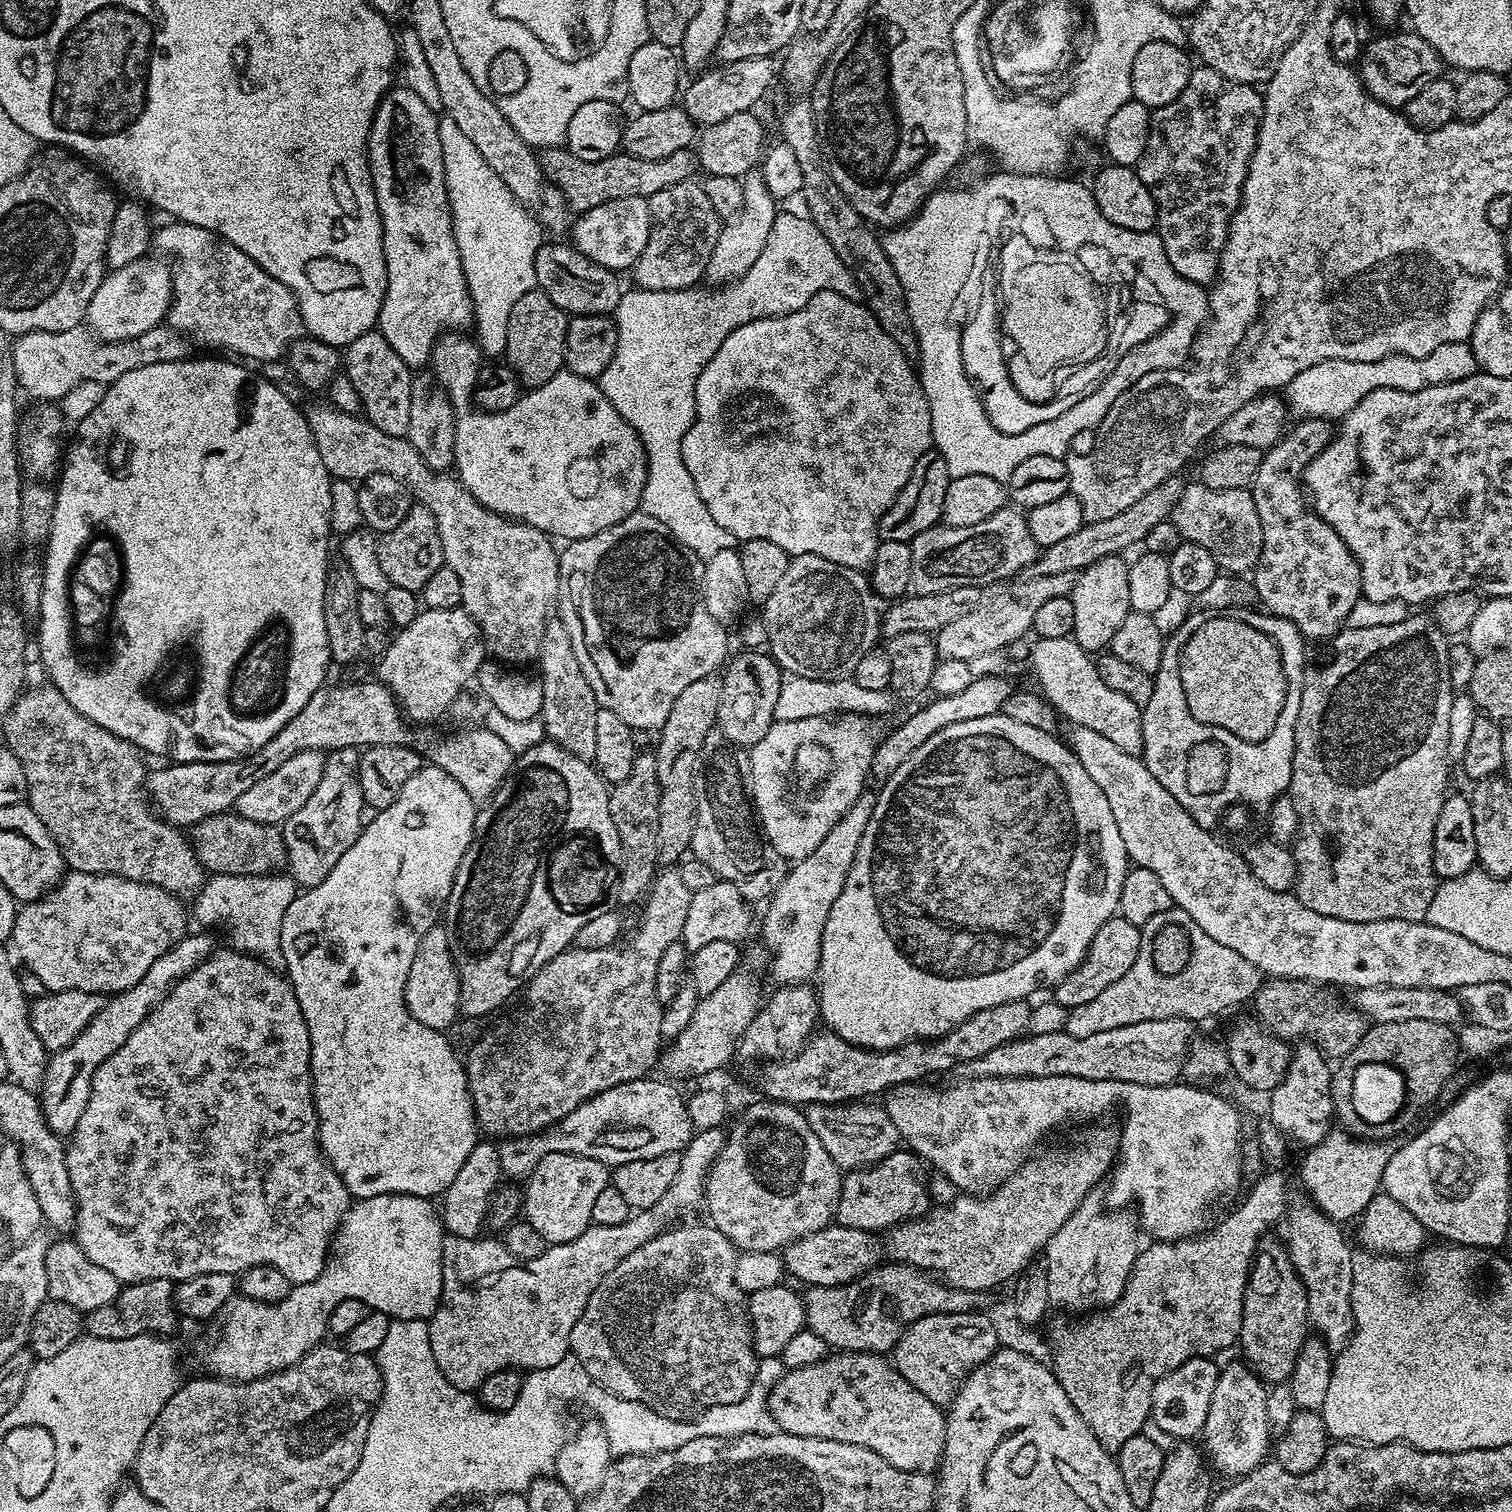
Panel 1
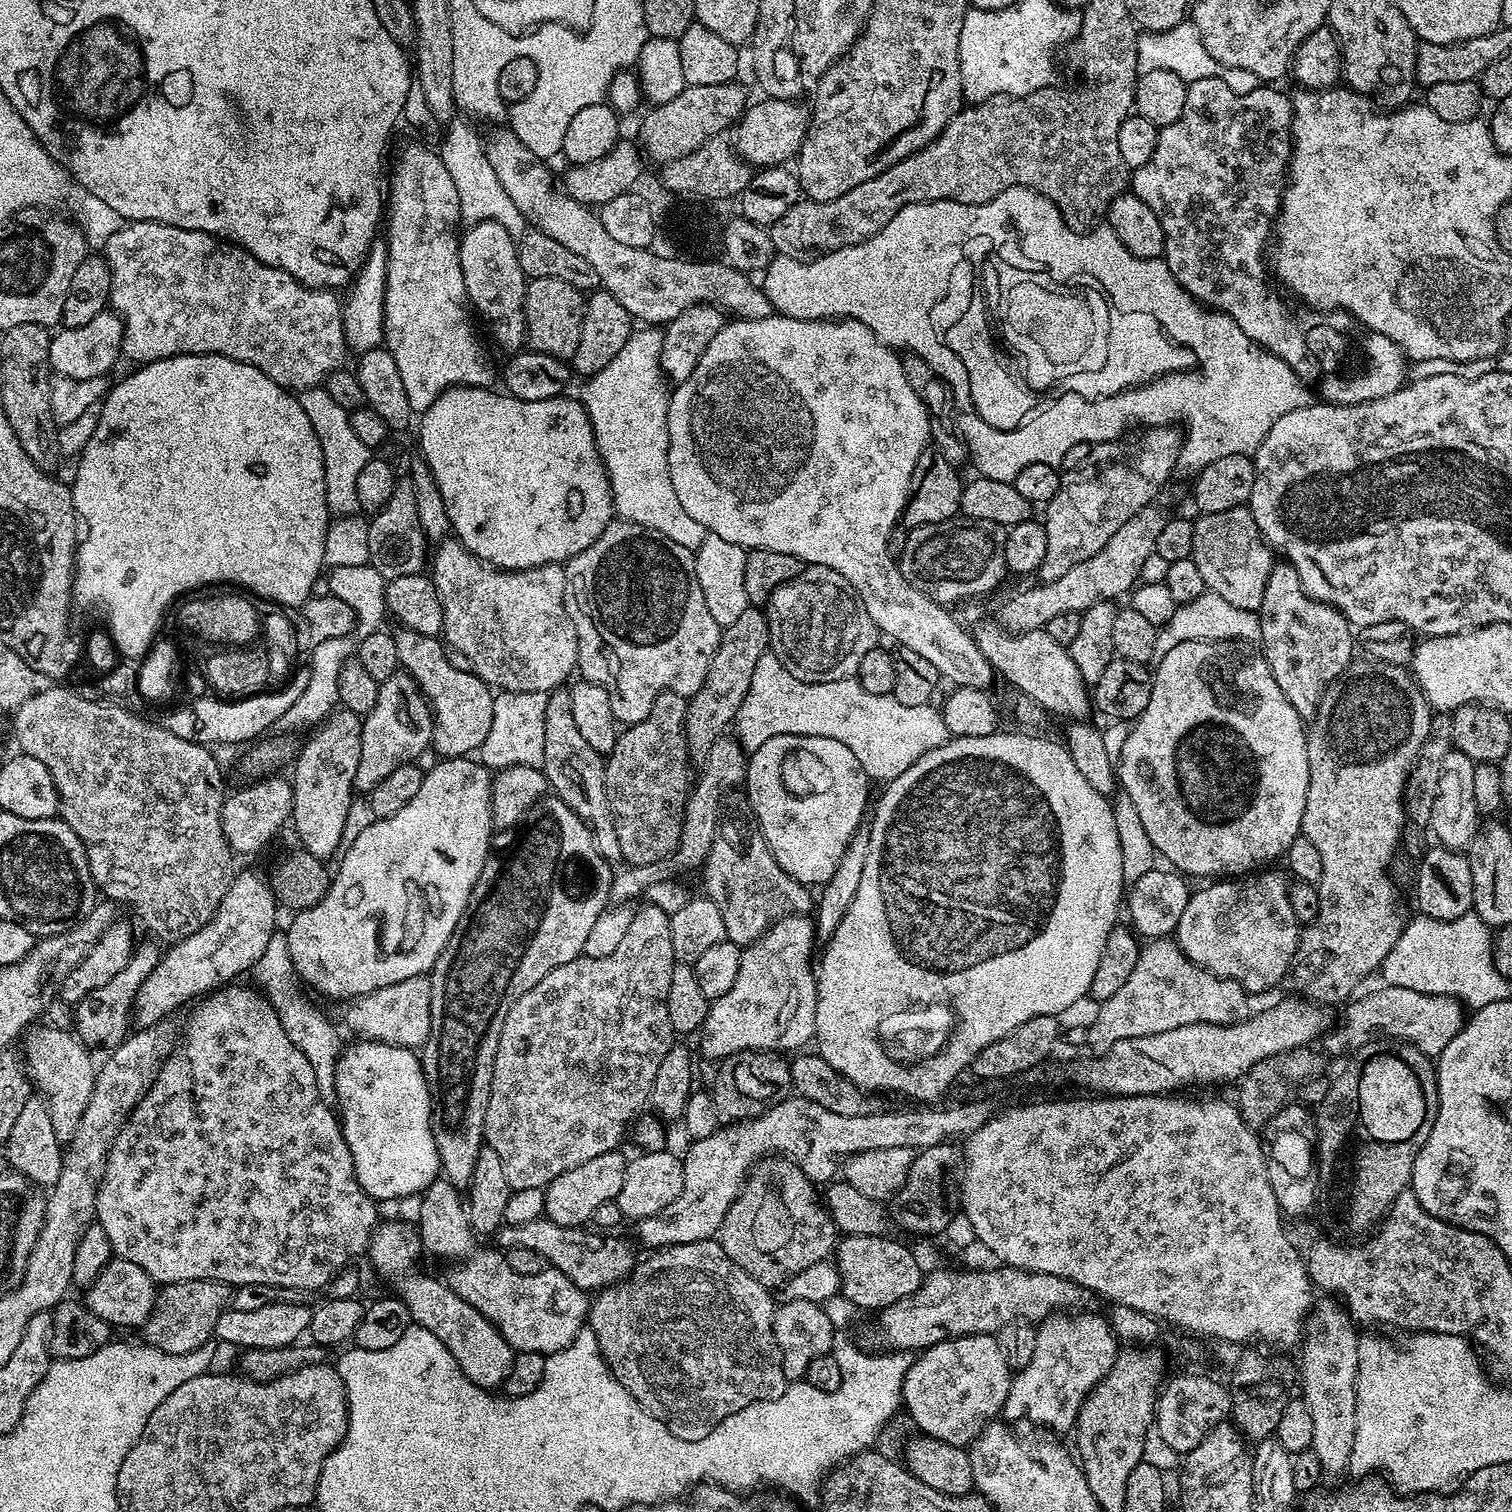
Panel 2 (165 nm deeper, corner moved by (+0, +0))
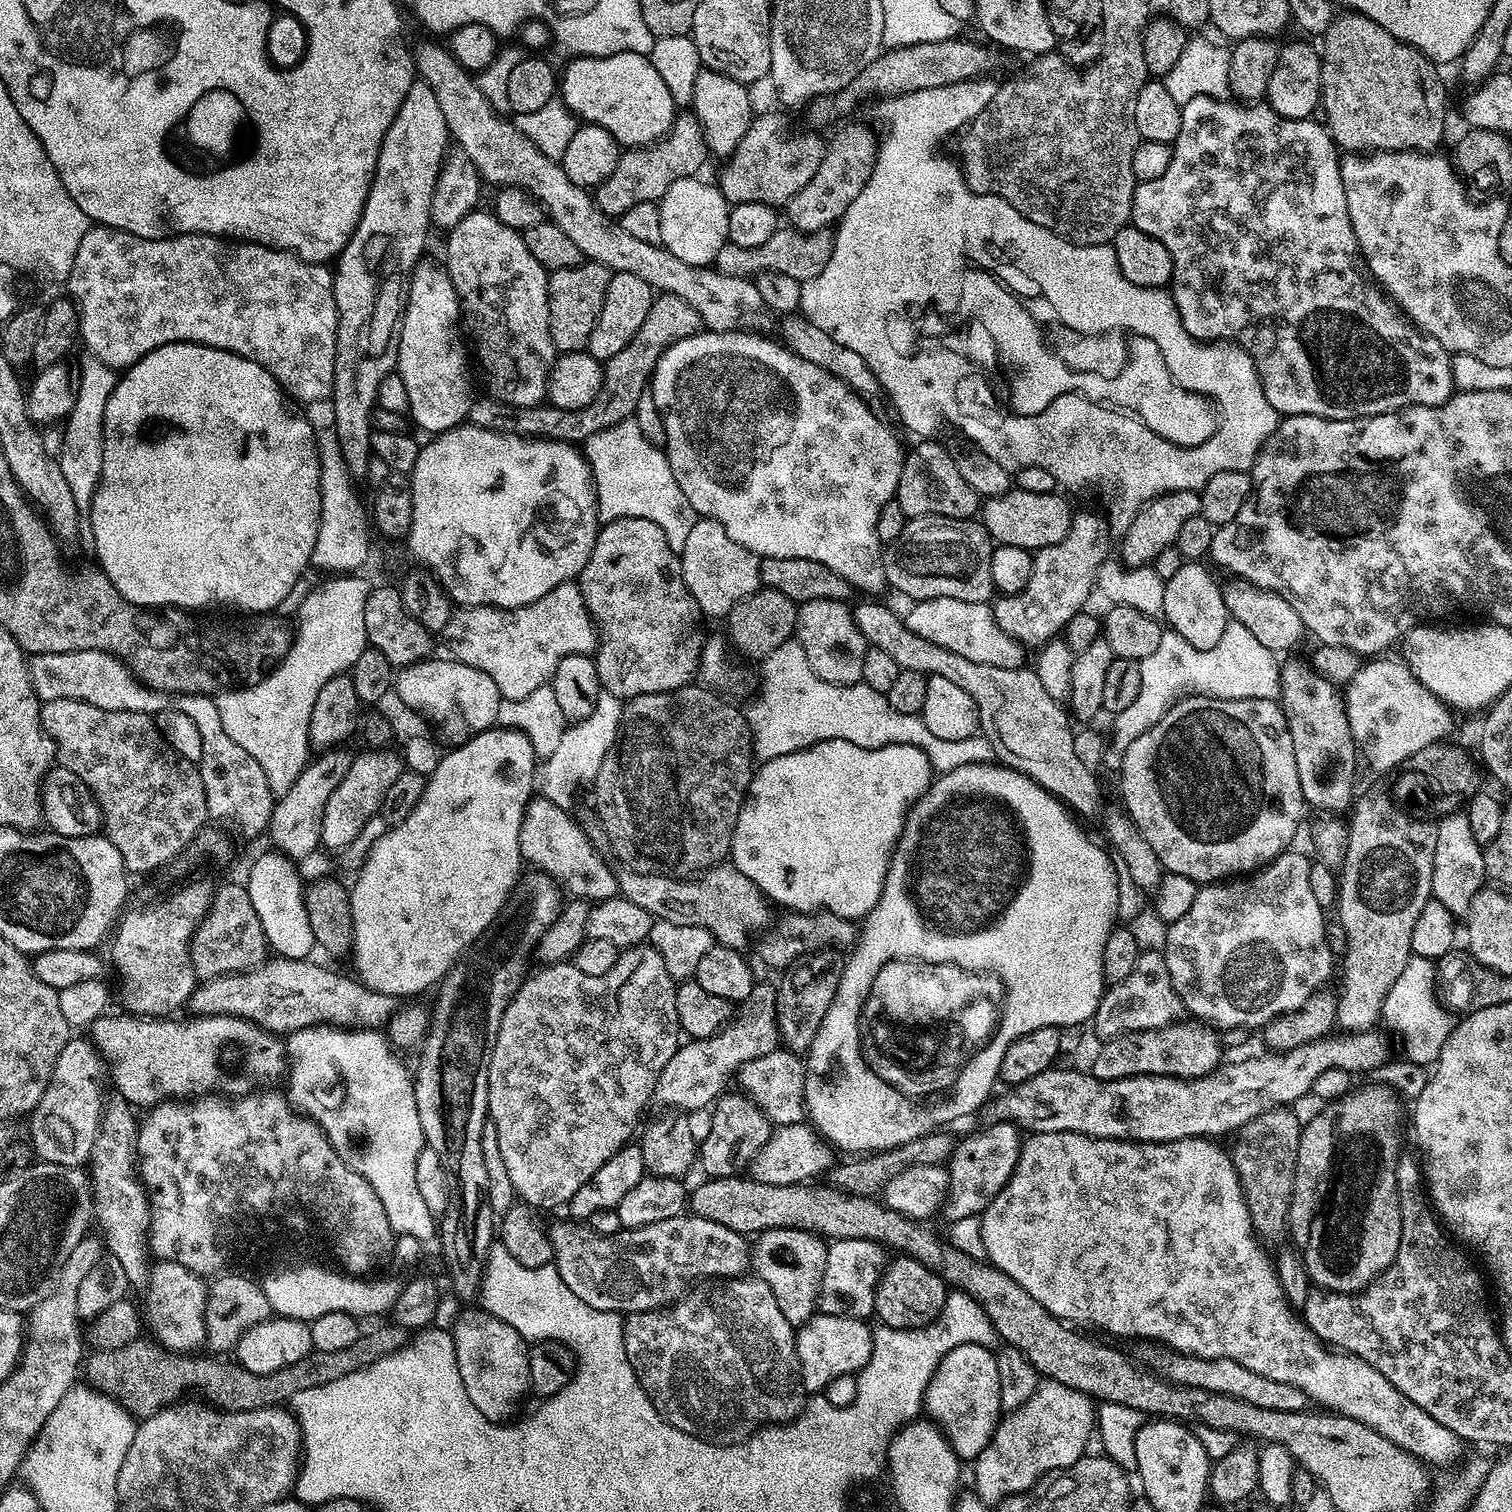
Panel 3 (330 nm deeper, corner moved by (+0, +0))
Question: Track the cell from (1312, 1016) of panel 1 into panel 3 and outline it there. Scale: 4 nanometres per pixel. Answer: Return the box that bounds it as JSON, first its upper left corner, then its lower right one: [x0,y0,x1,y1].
[1230,1107,1302,1237]

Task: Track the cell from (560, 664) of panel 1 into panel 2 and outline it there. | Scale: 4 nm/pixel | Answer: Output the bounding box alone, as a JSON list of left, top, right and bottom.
[542,686,621,862]

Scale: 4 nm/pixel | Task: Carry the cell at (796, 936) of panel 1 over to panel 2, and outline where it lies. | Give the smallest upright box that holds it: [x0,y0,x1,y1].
[698,915,818,1062]

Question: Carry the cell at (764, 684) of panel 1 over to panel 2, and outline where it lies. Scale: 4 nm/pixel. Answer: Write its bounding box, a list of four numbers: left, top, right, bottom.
[610,735,749,906]

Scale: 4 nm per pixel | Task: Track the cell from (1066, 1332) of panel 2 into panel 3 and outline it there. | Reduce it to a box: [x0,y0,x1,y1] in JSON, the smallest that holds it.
[974,1378,1098,1506]

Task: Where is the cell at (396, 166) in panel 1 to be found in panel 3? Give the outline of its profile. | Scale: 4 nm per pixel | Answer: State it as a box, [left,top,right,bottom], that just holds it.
[396,262,474,434]

